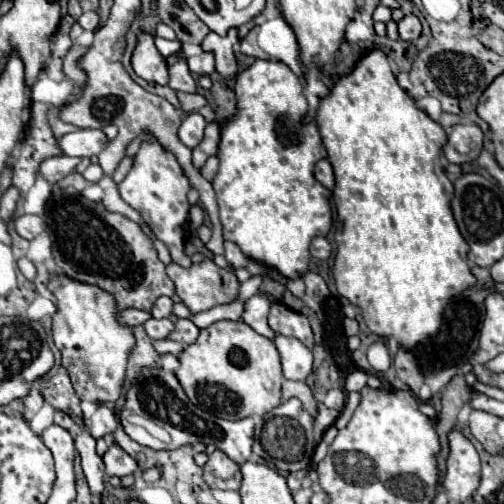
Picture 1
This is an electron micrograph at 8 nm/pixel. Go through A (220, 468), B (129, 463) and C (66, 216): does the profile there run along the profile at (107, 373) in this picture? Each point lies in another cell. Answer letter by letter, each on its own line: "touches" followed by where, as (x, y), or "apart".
A: apart
B: apart
C: touches (92, 285)

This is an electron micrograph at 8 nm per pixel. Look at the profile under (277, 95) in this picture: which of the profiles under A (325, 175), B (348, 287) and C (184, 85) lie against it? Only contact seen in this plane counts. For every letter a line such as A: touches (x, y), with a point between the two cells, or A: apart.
A: touches (317, 179)
B: touches (321, 139)
C: apart

